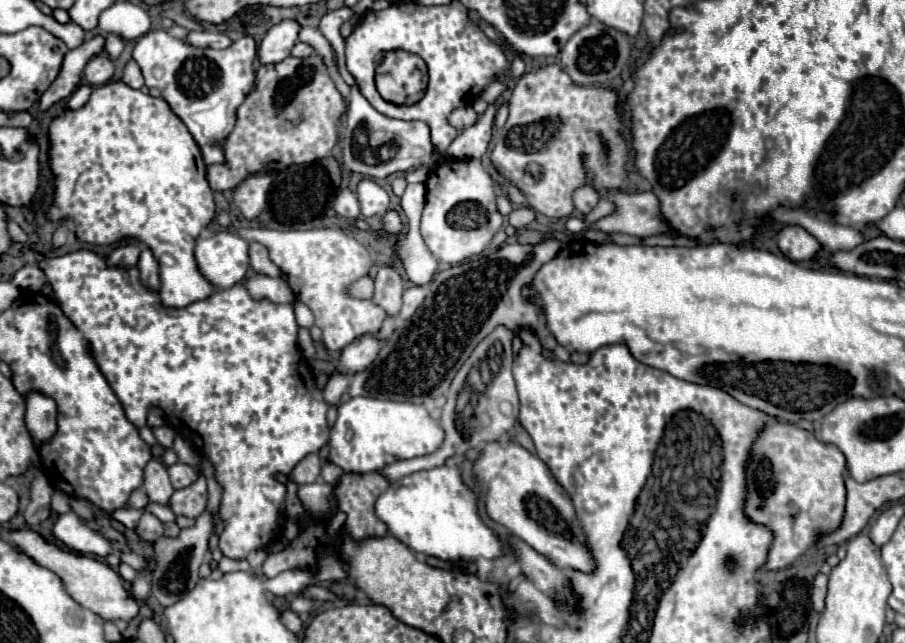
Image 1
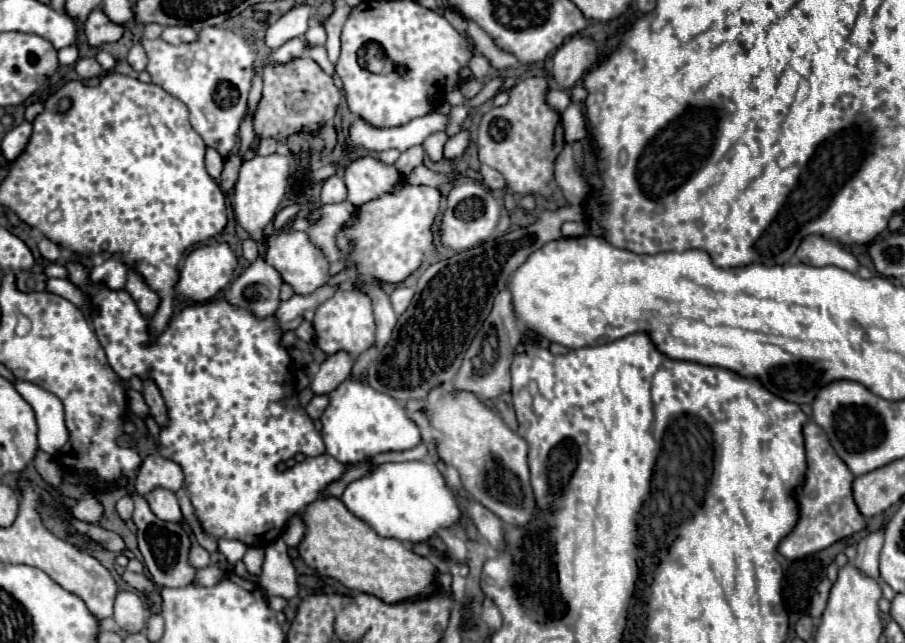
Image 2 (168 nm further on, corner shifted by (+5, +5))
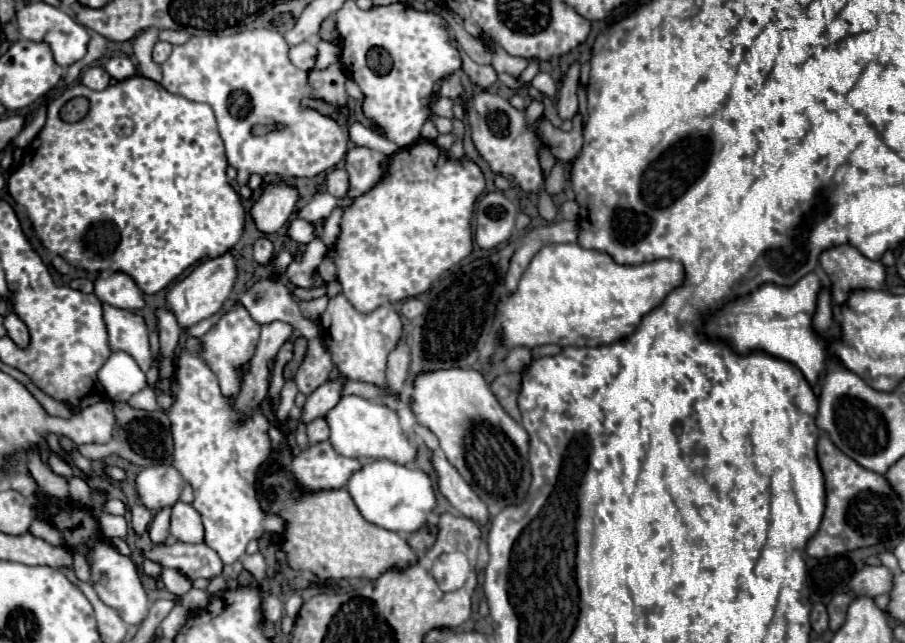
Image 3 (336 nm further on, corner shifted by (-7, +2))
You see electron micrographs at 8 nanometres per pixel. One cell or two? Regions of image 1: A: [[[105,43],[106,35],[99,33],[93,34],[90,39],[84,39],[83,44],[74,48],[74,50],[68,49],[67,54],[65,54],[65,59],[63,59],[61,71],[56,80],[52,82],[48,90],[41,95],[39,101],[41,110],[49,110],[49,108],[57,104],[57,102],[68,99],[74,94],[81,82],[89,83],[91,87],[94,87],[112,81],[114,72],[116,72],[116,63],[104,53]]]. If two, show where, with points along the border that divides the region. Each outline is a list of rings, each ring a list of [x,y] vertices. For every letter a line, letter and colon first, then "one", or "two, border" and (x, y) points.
A: two, border (103, 53), (99, 52), (84, 66), (82, 72), (83, 81)

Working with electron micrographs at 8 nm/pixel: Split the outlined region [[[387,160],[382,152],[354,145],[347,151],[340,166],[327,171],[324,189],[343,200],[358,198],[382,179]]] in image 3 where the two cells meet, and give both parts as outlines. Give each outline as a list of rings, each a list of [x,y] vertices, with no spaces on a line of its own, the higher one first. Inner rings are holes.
[[[356,146],[350,148],[342,161],[342,167],[349,176],[346,200],[358,198],[382,179],[386,172],[388,157],[382,152],[370,148]]]
[[[342,165],[327,171],[324,189],[332,196],[346,200],[349,184],[349,176]]]

